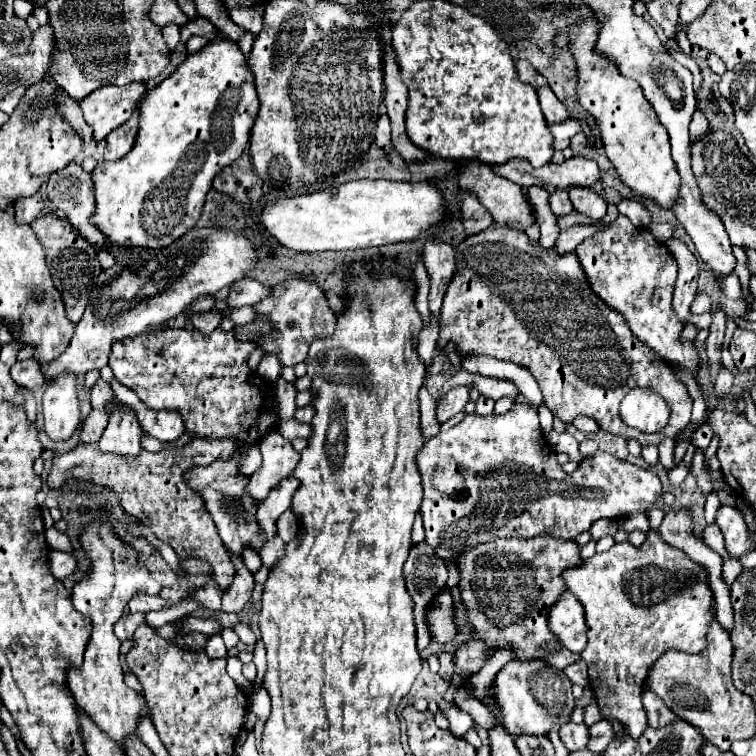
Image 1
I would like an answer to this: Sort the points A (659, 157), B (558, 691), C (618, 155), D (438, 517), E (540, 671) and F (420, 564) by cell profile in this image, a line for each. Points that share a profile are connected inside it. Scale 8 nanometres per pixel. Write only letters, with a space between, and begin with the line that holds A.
A C
B E
D
F

